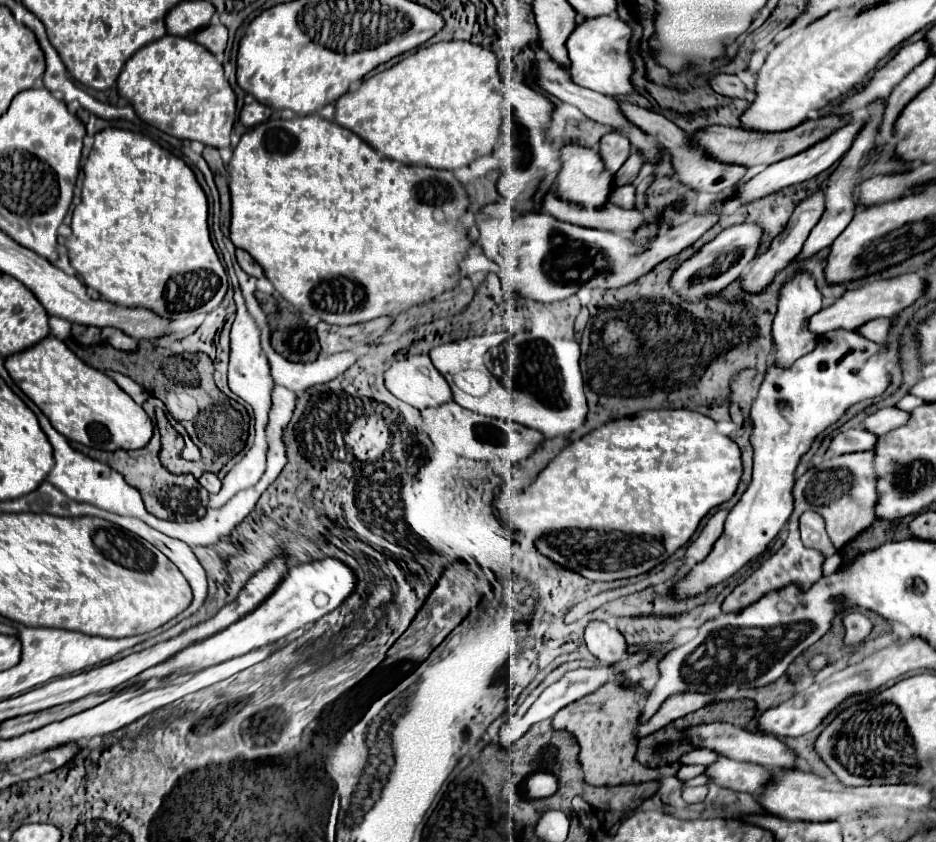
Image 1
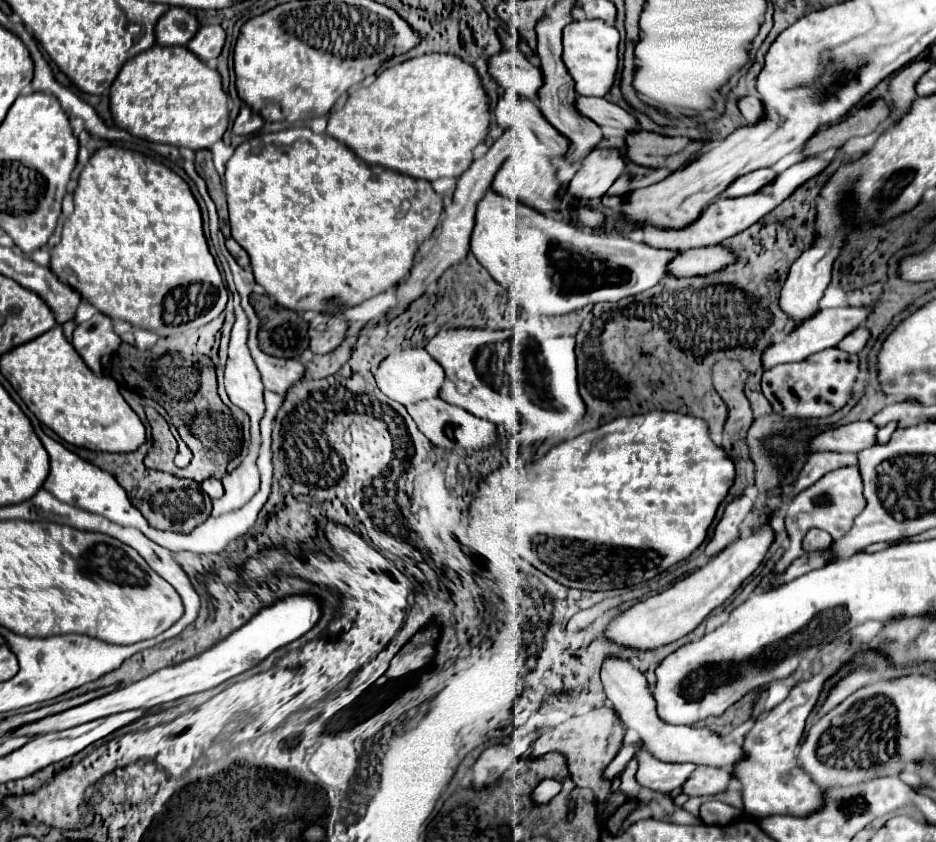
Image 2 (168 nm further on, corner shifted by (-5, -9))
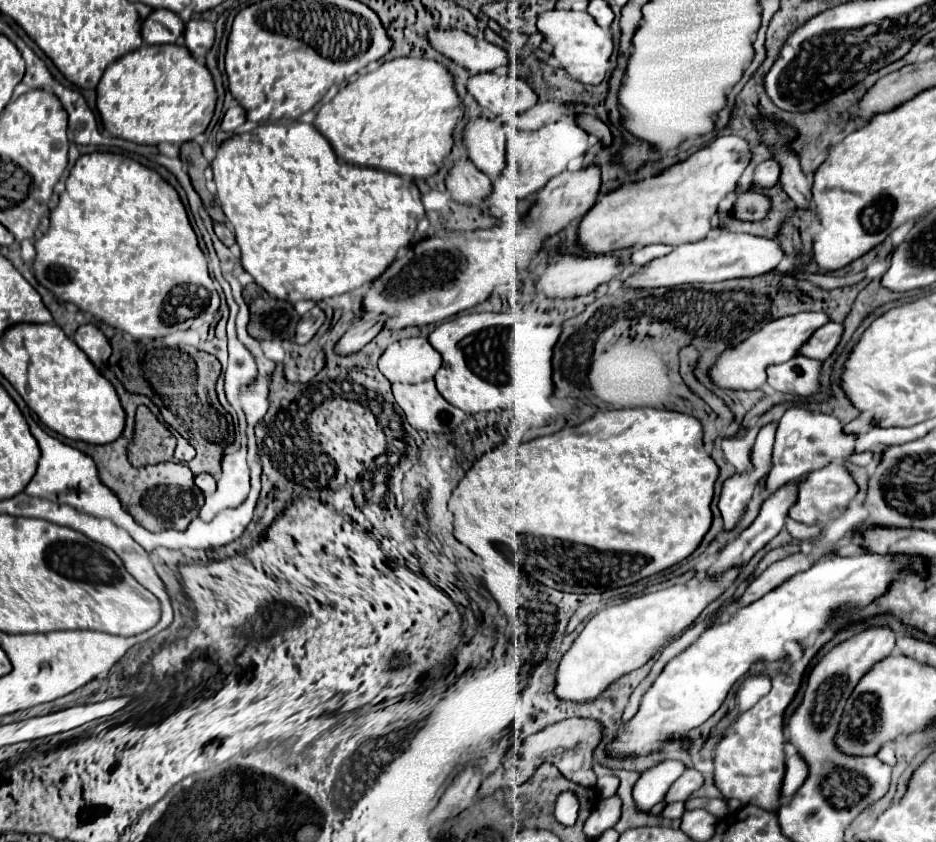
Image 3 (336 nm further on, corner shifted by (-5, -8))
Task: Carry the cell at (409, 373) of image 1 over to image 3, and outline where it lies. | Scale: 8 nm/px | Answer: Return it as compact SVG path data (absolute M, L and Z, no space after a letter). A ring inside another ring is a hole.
M421 336L391 344L379 358L379 370L391 384L421 384L421 380L431 380L439 368L439 352Z

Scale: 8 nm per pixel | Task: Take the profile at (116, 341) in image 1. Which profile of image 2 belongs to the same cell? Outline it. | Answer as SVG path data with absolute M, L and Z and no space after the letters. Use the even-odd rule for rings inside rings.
M95 313L89 321L75 327L71 343L87 367L91 367L95 374L100 374L103 372L101 358L103 355L113 355L119 349L121 339L115 335L111 319L103 313Z

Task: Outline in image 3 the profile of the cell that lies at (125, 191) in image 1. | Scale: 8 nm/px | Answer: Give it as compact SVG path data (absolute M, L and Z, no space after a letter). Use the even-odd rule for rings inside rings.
M113 152L83 154L75 162L75 166L73 166L73 170L67 178L67 188L59 196L59 204L51 212L49 218L51 218L49 230L43 234L43 238L35 240L35 250L37 250L37 258L35 258L35 264L33 264L35 278L47 290L51 290L57 298L63 298L63 302L75 304L81 312L101 316L109 326L121 328L135 338L161 338L161 336L167 336L167 334L177 332L177 330L187 330L197 316L199 318L213 316L219 310L219 294L215 290L215 284L213 284L213 278L211 278L211 272L209 272L209 266L207 266L207 258L203 256L203 252L199 248L197 234L195 234L195 230L189 222L187 210L185 210L177 190L161 174L157 174L155 170L151 170L151 168L139 164L139 162L135 162L133 158L127 158L123 154Z

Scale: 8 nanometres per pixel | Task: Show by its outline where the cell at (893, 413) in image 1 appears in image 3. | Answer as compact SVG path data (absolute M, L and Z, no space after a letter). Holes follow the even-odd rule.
M789 408L777 426L773 446L773 468L767 478L767 494L775 492L787 480L819 470L831 462L843 462L855 454L855 436L843 432L843 424L829 414Z

